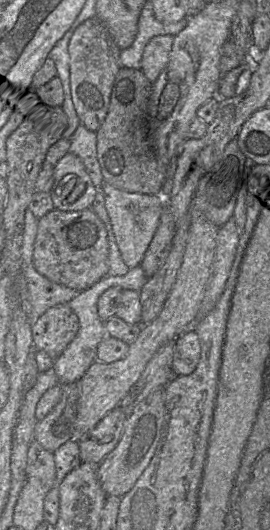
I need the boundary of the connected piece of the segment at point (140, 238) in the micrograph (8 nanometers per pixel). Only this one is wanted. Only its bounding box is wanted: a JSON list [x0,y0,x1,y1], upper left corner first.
[100,182,165,268]

